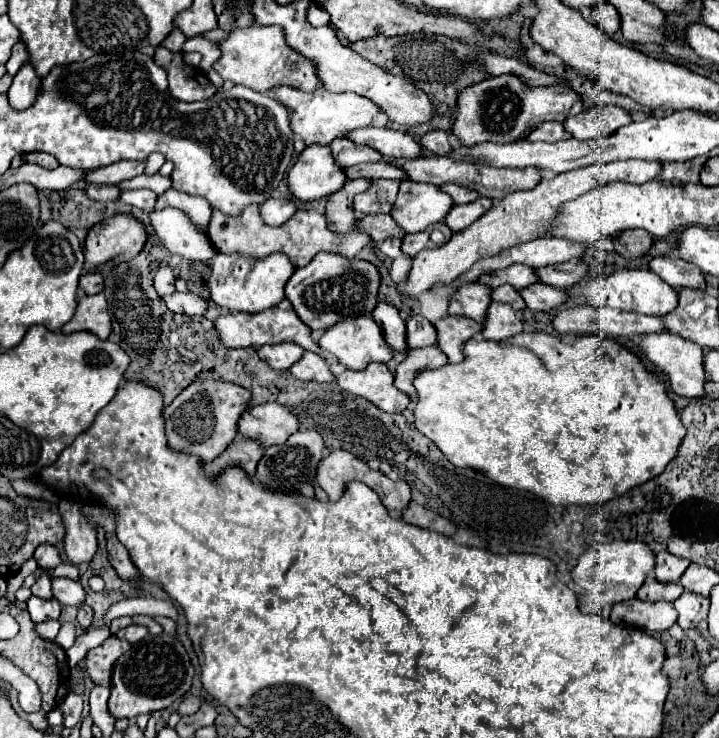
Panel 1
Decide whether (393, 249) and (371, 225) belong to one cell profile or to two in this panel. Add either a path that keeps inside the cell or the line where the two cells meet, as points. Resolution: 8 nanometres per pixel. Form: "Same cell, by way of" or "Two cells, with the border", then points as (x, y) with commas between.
Two cells, with the border (374, 244), (378, 242), (383, 242), (384, 240), (390, 239), (391, 237), (398, 237), (399, 239), (401, 239)

